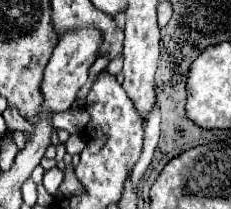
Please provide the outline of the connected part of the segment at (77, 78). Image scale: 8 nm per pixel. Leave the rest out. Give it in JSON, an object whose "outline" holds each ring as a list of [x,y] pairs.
{"outline":[[[82,28],[78,32],[66,32],[66,36],[60,38],[42,80],[44,112],[62,112],[74,104],[76,92],[86,84],[88,70],[98,58],[98,44],[102,44],[102,32],[98,32],[98,28]]]}

